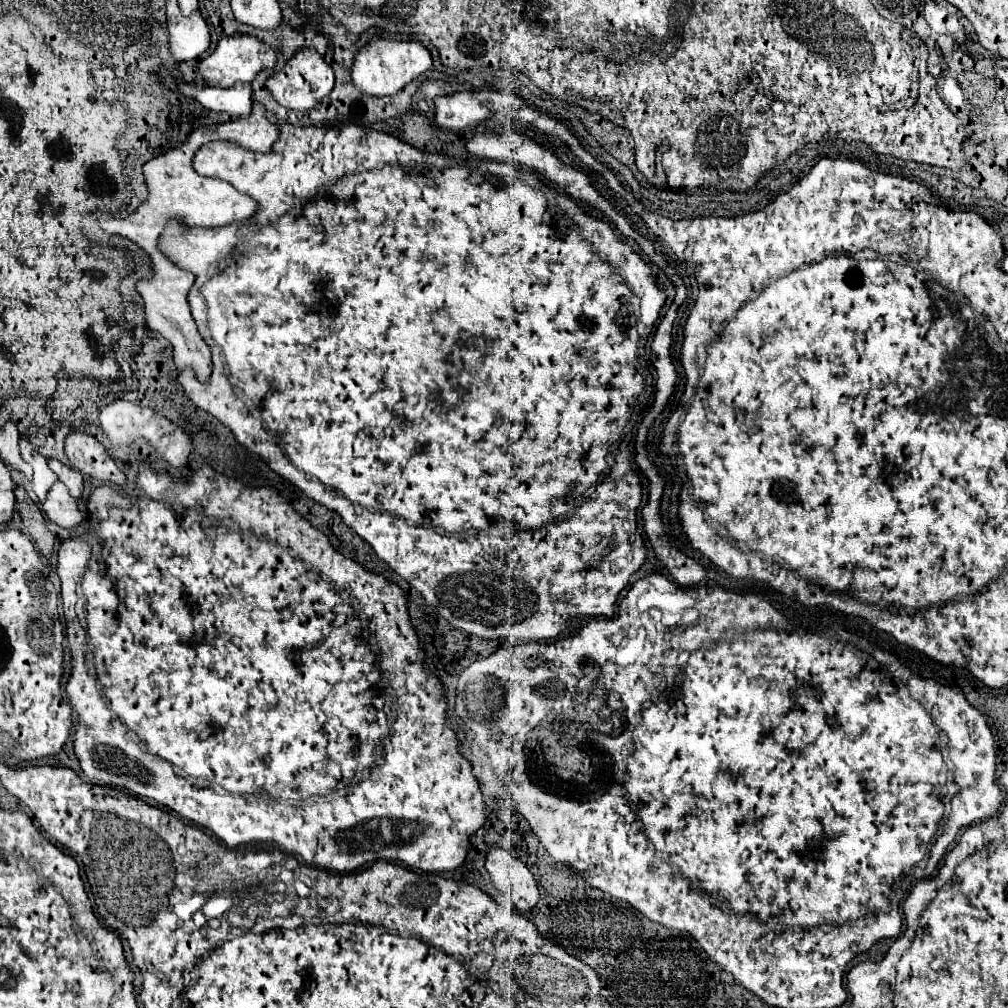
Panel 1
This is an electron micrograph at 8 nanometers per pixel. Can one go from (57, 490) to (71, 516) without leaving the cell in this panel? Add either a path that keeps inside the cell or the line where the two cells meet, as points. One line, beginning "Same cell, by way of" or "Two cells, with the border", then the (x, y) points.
Same cell, by way of (65, 503)

